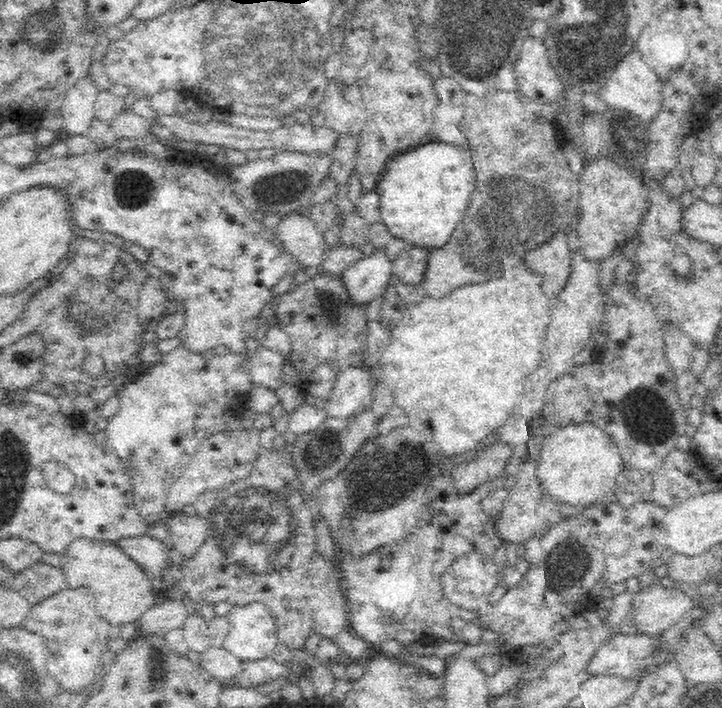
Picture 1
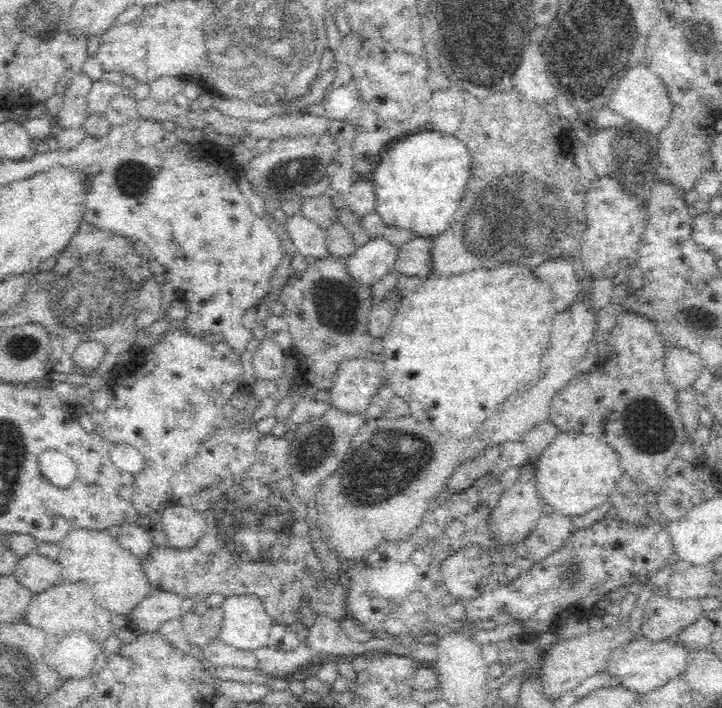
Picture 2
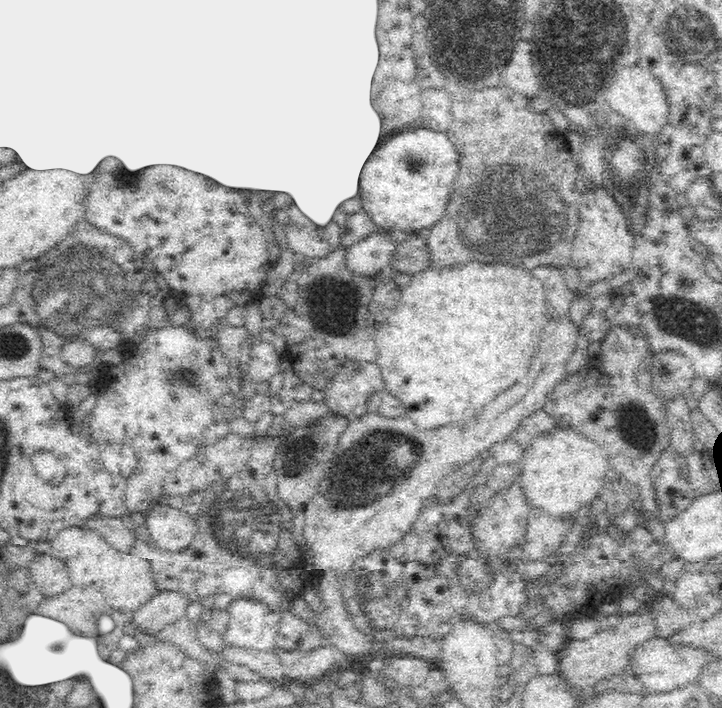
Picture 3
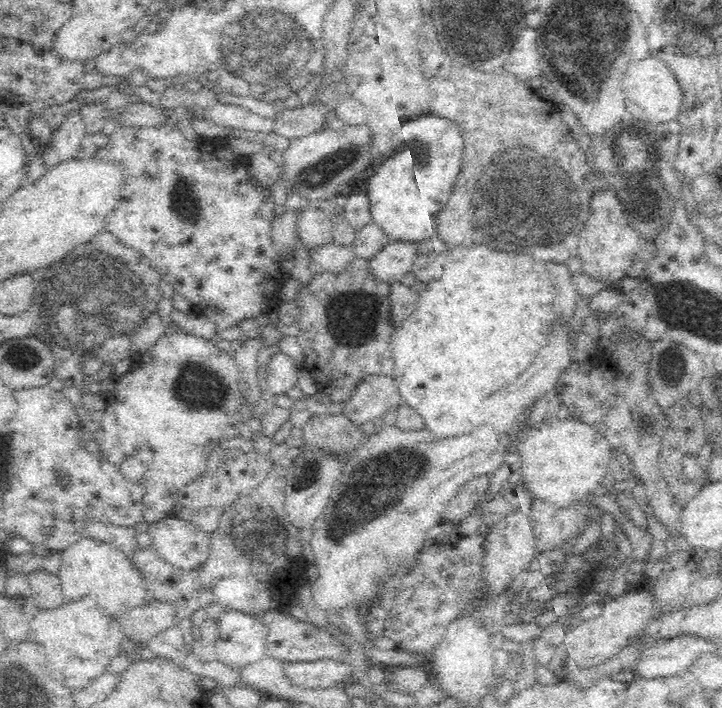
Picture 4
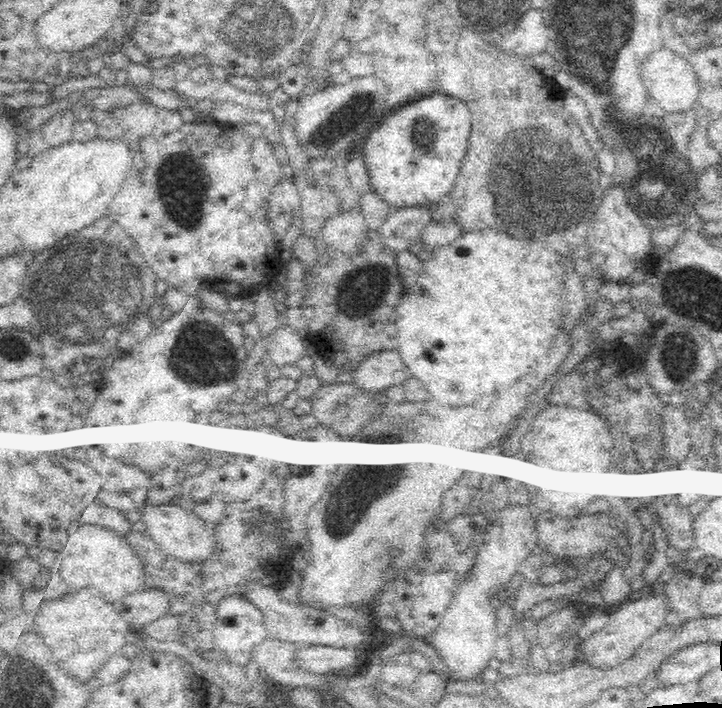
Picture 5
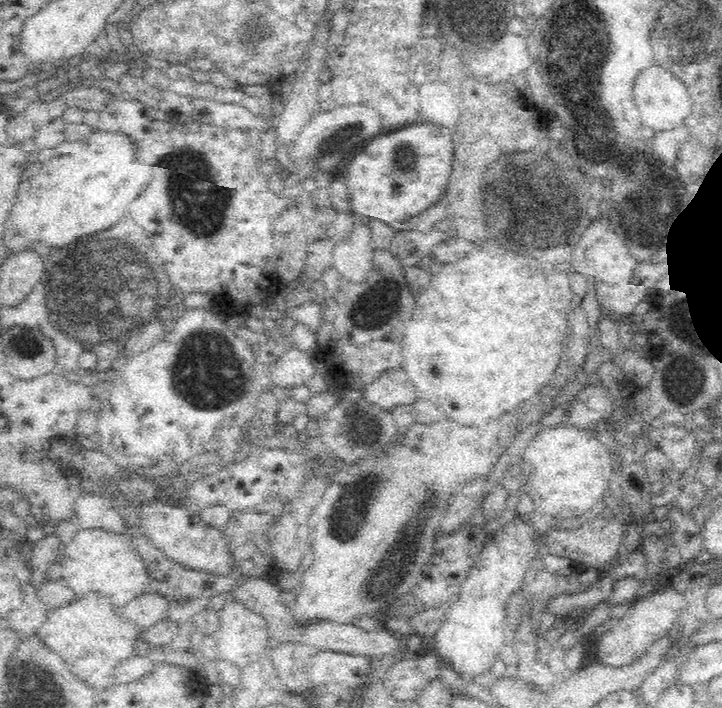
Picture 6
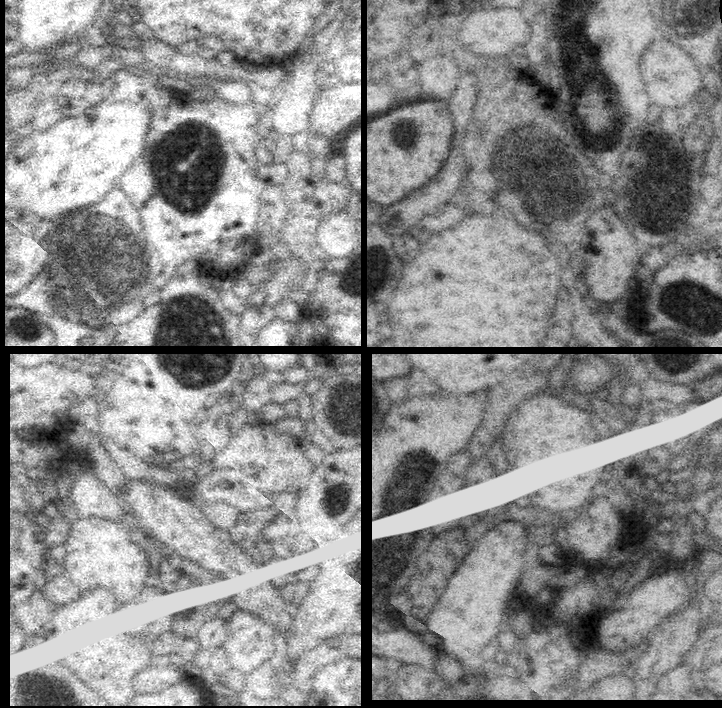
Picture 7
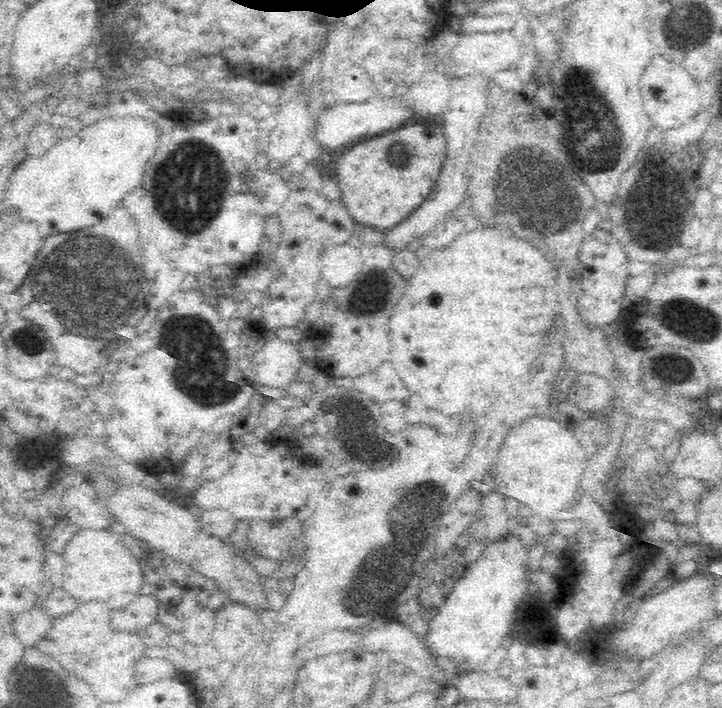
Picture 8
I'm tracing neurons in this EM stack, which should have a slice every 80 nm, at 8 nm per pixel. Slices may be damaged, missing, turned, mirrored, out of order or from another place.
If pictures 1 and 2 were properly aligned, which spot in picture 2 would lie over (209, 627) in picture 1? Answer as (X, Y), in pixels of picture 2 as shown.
(206, 617)

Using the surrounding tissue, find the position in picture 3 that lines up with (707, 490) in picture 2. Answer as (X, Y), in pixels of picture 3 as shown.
(697, 489)

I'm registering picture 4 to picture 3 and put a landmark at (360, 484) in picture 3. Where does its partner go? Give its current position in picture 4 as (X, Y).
(373, 496)

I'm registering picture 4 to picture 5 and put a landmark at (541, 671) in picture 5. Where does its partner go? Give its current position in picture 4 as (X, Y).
(539, 685)

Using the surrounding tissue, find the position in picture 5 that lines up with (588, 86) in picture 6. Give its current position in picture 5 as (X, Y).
(603, 66)

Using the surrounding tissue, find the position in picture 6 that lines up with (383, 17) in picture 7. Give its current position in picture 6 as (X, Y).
(379, 38)

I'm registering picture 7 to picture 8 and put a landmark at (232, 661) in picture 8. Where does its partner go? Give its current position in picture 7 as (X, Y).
(242, 668)

